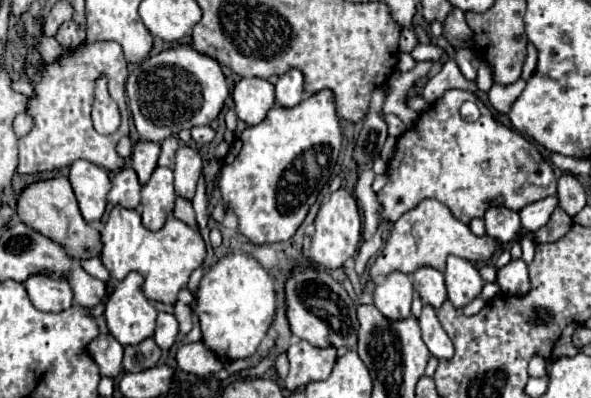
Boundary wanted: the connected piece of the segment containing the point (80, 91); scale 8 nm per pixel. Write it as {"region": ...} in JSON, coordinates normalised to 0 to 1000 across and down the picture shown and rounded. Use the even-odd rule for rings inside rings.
{"region":[[[166,103],[156,113],[135,113],[125,143],[102,148],[98,158],[78,163],[74,193],[68,209],[58,214],[61,244],[51,249],[47,284],[58,299],[58,324],[30,349],[34,364],[34,435],[64,435],[64,430],[88,430],[122,415],[132,399],[156,405],[190,435],[210,420],[210,399],[200,394],[196,420],[196,359],[206,339],[217,339],[217,269],[210,244],[210,204],[217,188],[217,158],[206,138],[206,118],[193,103]],[[169,183],[183,183],[183,229],[190,249],[200,259],[206,284],[206,314],[190,339],[169,339],[156,319],[152,279],[159,254],[159,204]]]}

